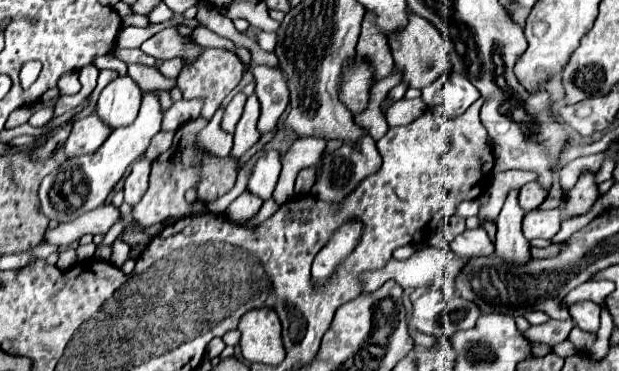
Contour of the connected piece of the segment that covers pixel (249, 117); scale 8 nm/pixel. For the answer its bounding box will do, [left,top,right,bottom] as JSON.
[231,96,259,158]

